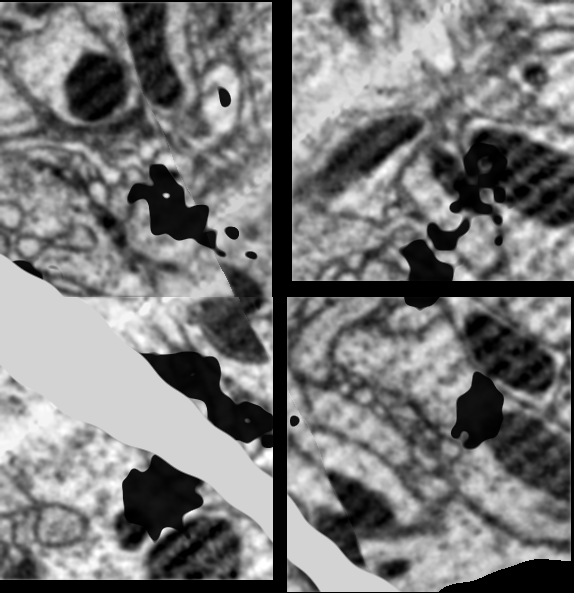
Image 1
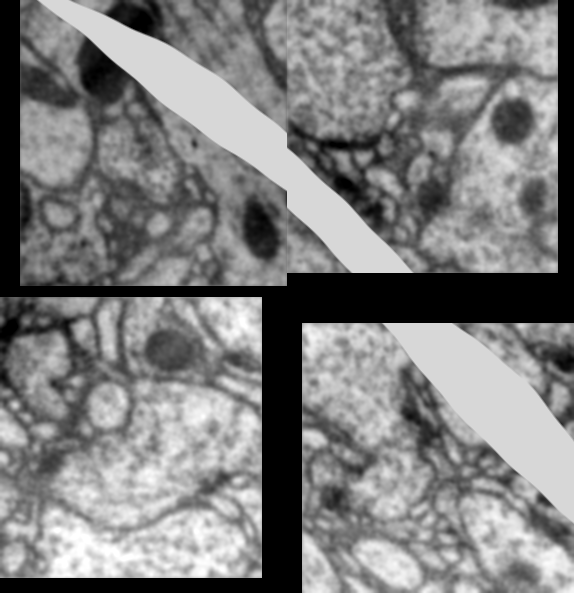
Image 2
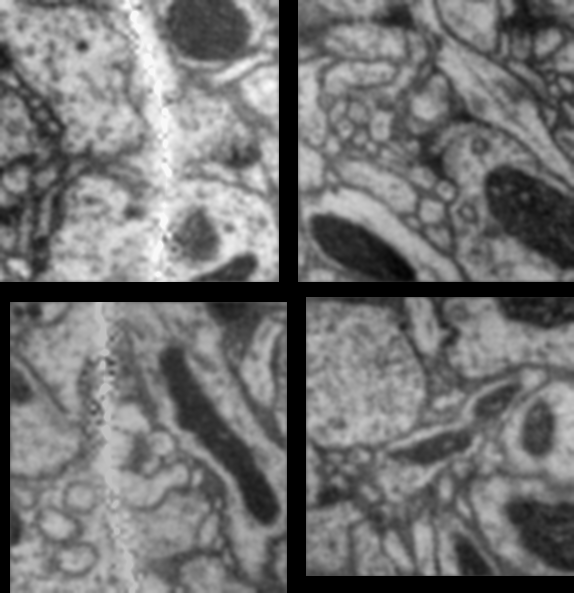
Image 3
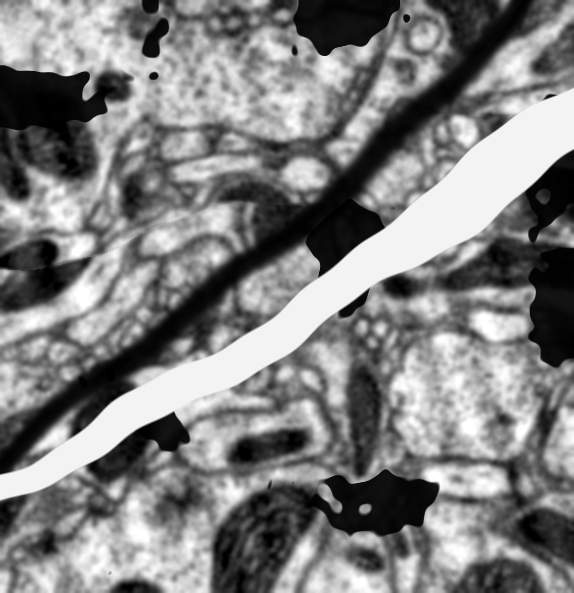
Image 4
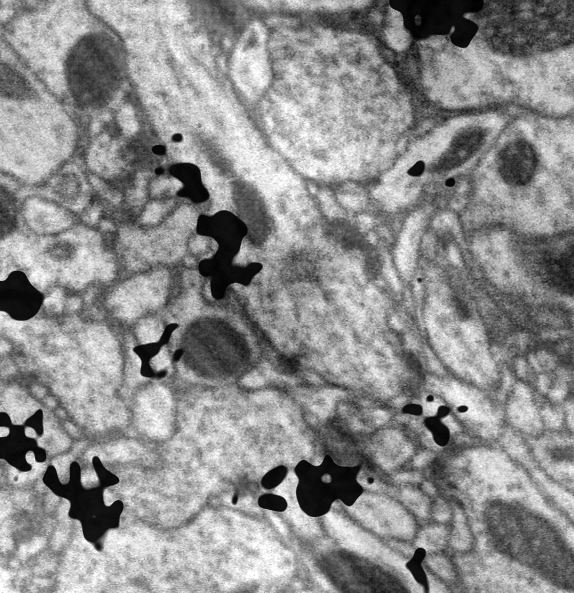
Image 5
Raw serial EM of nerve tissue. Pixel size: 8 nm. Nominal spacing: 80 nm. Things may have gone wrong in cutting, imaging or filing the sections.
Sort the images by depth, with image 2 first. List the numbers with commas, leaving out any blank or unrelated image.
2, 5, 3, 4, 1

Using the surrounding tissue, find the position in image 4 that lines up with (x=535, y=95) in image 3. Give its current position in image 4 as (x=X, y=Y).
(x=107, y=475)

